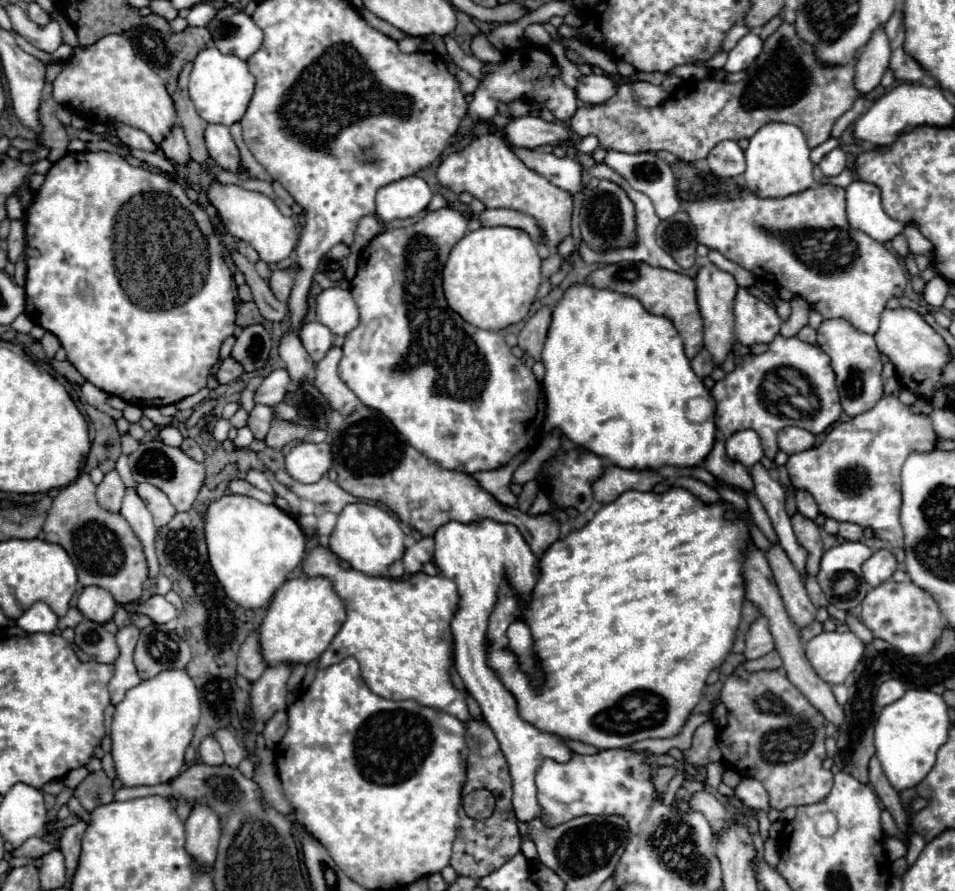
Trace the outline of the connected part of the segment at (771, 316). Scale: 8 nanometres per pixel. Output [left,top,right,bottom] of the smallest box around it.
[734,288,782,346]

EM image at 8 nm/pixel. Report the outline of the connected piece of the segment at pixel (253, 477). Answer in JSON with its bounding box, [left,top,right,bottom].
[246,470,274,494]

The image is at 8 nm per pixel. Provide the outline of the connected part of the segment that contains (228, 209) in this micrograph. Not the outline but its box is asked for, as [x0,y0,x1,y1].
[208,180,298,264]

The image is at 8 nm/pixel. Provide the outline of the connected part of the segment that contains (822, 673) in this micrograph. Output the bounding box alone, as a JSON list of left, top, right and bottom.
[806,632,864,684]

